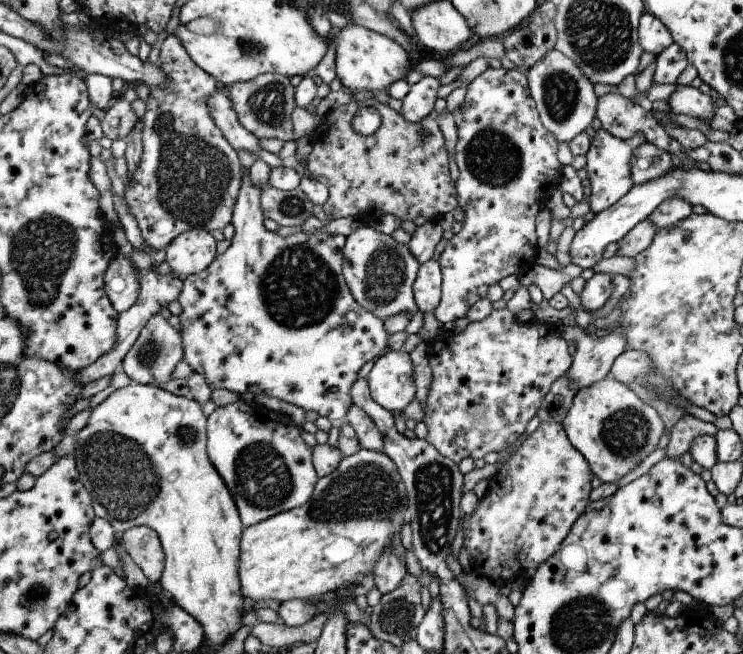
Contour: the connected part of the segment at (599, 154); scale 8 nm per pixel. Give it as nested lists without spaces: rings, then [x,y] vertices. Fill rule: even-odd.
[[[596,130],[594,140],[591,140],[587,156],[586,179],[587,202],[595,216],[603,210],[616,204],[633,186],[631,179],[630,159],[635,150],[647,141],[642,132],[636,132],[632,138],[619,139],[606,130]]]

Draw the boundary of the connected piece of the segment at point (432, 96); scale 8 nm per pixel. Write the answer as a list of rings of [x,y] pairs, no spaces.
[[[424,77],[409,88],[403,98],[402,116],[409,123],[420,123],[430,116],[434,109],[434,102],[438,98],[440,88],[438,77]]]

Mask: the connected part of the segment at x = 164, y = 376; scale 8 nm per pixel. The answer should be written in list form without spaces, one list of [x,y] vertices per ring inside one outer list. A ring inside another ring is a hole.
[[[154,315],[140,331],[136,342],[123,358],[124,372],[133,383],[162,384],[170,380],[176,364],[183,360],[182,337],[162,315]]]

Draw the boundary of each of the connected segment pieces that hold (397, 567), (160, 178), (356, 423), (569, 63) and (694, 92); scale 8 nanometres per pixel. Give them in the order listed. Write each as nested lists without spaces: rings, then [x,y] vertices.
[[[390,548],[381,552],[372,572],[375,587],[382,595],[396,590],[407,574],[405,557],[398,558]]]
[[[170,34],[160,46],[160,55],[158,60],[158,66],[165,72],[165,75],[169,78],[169,86],[163,88],[150,87],[151,94],[150,100],[146,102],[146,114],[143,116],[143,153],[141,154],[141,161],[138,168],[131,174],[129,178],[129,185],[125,188],[125,201],[127,208],[134,215],[135,221],[141,230],[142,238],[146,244],[154,251],[166,248],[170,242],[174,240],[180,233],[192,230],[194,228],[202,228],[207,231],[222,230],[231,223],[231,218],[234,212],[234,205],[239,193],[239,188],[242,182],[243,172],[242,165],[238,159],[235,148],[224,138],[222,131],[216,126],[216,123],[212,120],[209,106],[205,102],[205,98],[208,94],[213,93],[216,88],[221,87],[217,80],[208,74],[205,70],[202,70],[195,62],[194,59],[188,54],[187,48],[182,44],[182,41],[176,36],[176,34]]]
[[[353,402],[347,410],[345,420],[355,430],[361,448],[382,452],[382,433],[378,430],[370,416],[366,414],[366,411],[360,408],[360,405]]]
[[[554,48],[546,53],[543,59],[529,68],[525,74],[530,94],[535,100],[542,124],[560,142],[570,142],[575,136],[591,125],[597,109],[593,82],[576,66],[576,63],[562,51]]]
[[[677,85],[676,90],[667,98],[671,108],[670,112],[704,118],[709,122],[709,128],[711,128],[712,116],[718,108],[712,104],[712,101],[714,101],[713,94],[704,94],[691,85]]]

